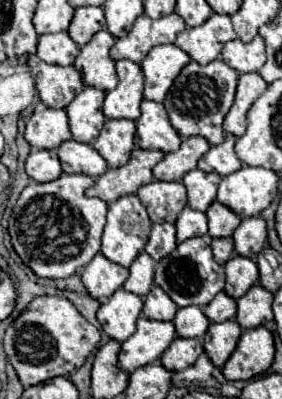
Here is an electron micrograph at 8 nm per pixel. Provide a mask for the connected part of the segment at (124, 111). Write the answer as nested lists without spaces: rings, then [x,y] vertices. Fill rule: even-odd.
[[[116,61],[118,85],[106,93],[104,115],[108,119],[132,119],[140,117],[140,103],[144,99],[144,73],[134,61]]]

